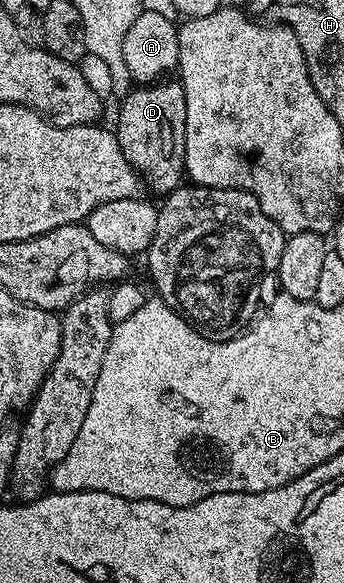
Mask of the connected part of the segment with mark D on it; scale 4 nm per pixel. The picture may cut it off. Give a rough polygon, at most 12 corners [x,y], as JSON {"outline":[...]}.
{"outline":[[136,86],[113,124],[140,180],[184,182],[185,89]]}

